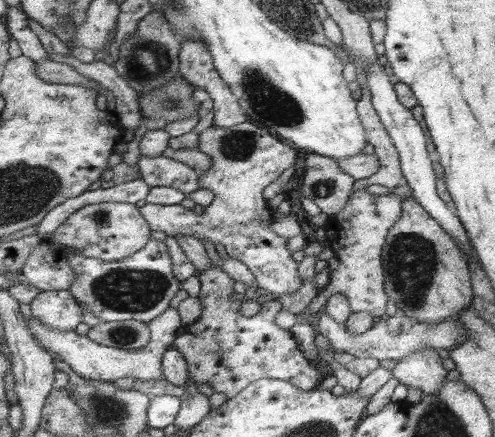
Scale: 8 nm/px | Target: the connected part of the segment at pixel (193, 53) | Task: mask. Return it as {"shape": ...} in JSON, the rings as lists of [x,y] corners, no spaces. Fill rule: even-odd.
{"shape":[[[182,40],[180,75],[196,89],[204,89],[210,95],[213,102],[212,110],[214,111],[213,125],[232,127],[250,120],[248,112],[245,112],[237,95],[231,92],[231,88],[227,86],[227,82],[221,78],[217,68],[215,68],[214,58],[211,56],[205,42],[201,42],[201,40]]]}

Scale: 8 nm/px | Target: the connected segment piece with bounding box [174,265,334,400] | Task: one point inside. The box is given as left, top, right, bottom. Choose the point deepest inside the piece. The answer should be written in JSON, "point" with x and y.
{"point":[227,350]}

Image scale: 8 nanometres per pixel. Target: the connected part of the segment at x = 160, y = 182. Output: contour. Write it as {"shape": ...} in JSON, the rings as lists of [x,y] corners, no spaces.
{"shape":[[[141,154],[137,165],[142,179],[149,186],[170,186],[185,194],[202,188],[199,182],[200,173],[184,162],[165,156],[149,158]]]}

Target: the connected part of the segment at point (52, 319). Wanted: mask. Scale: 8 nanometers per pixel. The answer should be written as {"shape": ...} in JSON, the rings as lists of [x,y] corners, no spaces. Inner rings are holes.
{"shape":[[[41,291],[29,306],[32,317],[56,329],[75,330],[83,322],[85,308],[70,291]]]}

